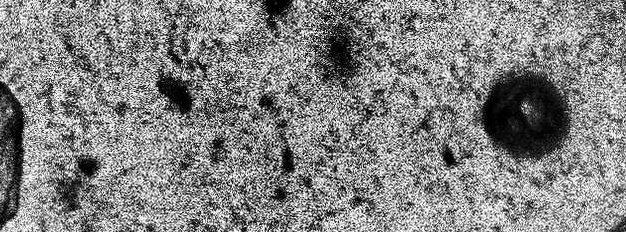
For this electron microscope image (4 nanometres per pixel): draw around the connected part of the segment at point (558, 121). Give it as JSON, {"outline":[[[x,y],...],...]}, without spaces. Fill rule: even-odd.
{"outline":[[[510,74],[503,82],[495,82],[493,98],[487,98],[487,106],[483,106],[483,126],[487,126],[491,142],[511,154],[547,154],[547,150],[555,150],[555,146],[563,142],[563,134],[567,134],[567,106],[563,106],[563,98],[559,98],[551,82],[535,78],[535,74]],[[513,78],[515,82],[505,86],[505,82]]]}

